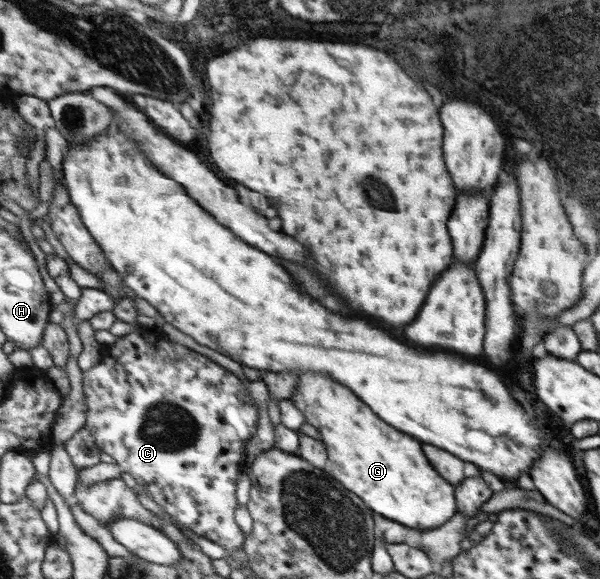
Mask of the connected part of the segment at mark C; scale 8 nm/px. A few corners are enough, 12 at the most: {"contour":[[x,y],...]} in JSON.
{"contour":[[142,321],[84,372],[87,428],[234,554],[248,381]]}

